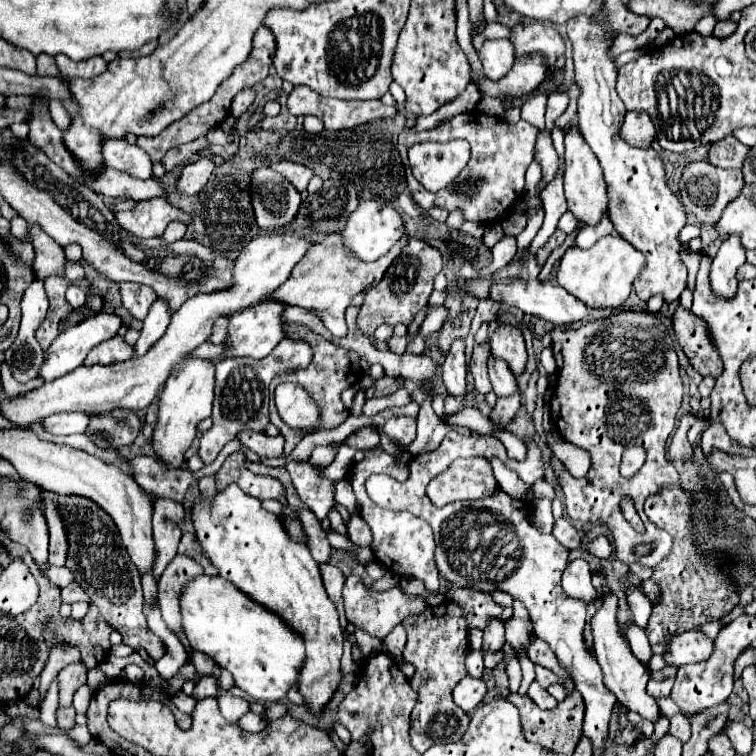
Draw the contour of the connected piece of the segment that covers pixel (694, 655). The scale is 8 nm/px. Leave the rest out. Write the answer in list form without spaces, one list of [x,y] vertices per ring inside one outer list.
[[[691,630],[691,632],[681,632],[681,634],[673,636],[667,642],[667,650],[665,650],[663,658],[665,658],[667,666],[681,668],[685,664],[709,658],[711,650],[713,650],[713,640],[709,640],[699,630]]]

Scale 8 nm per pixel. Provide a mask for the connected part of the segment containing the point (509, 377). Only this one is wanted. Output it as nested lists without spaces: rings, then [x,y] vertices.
[[[493,356],[489,358],[489,378],[491,378],[493,392],[497,398],[505,398],[505,396],[519,392],[517,378],[513,376],[513,372],[509,372],[509,368],[503,360],[497,360]]]

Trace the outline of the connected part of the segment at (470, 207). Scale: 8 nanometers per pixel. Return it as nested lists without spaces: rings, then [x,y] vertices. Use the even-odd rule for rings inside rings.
[[[465,112],[455,116],[453,120],[429,130],[429,132],[411,132],[403,130],[399,136],[399,156],[403,160],[405,174],[411,178],[411,168],[407,160],[407,148],[415,142],[449,142],[455,138],[463,138],[471,144],[471,160],[465,168],[465,172],[455,180],[455,184],[449,184],[443,190],[443,208],[455,210],[461,208],[467,220],[475,222],[495,222],[505,218],[503,214],[509,210],[509,206],[519,198],[525,186],[525,170],[533,162],[533,140],[537,136],[537,128],[531,126],[525,120],[519,120],[517,124],[509,124],[501,118],[487,116],[481,112]],[[491,138],[493,138],[493,160],[491,160]],[[493,190],[493,198],[491,196]]]

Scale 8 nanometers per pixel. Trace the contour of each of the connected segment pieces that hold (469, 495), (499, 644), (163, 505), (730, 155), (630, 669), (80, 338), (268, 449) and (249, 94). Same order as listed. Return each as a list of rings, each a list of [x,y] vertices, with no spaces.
[[[455,460],[441,476],[429,482],[427,496],[441,508],[455,500],[477,500],[495,490],[497,480],[487,460]]]
[[[491,618],[483,630],[483,650],[501,650],[505,644],[505,624],[499,618]]]
[[[163,498],[153,500],[153,540],[157,546],[157,564],[153,576],[157,580],[177,554],[177,544],[181,540],[179,522],[183,520],[183,516],[185,516],[183,504]]]
[[[727,136],[711,146],[709,162],[719,168],[743,168],[743,162],[749,152],[751,152],[749,146],[741,144],[733,136]]]
[[[607,592],[601,596],[601,606],[597,608],[597,614],[591,618],[591,628],[593,628],[593,650],[599,660],[599,666],[603,670],[605,684],[611,692],[615,692],[617,700],[621,706],[639,712],[643,718],[657,722],[657,702],[645,692],[645,682],[649,682],[649,670],[633,656],[629,642],[621,634],[619,622],[617,622],[617,612],[619,612],[619,598],[615,592]]]
[[[99,312],[99,314],[83,320],[81,324],[69,328],[67,332],[59,334],[57,340],[53,340],[51,348],[49,348],[47,354],[45,354],[45,362],[43,362],[43,368],[41,368],[41,378],[45,378],[45,380],[49,382],[49,380],[53,380],[53,378],[59,378],[59,376],[71,372],[71,370],[75,370],[77,366],[83,364],[87,352],[89,352],[93,346],[97,346],[97,344],[113,338],[113,336],[119,332],[121,326],[123,326],[123,322],[121,322],[121,318],[119,318],[117,314]]]
[[[245,432],[239,438],[249,450],[257,452],[263,458],[277,458],[283,454],[283,446],[285,446],[285,438],[283,436],[267,436],[267,434],[259,434],[259,432]]]
[[[247,88],[247,90],[241,90],[235,98],[233,98],[233,104],[231,104],[231,114],[235,116],[235,118],[239,118],[249,106],[251,106],[251,102],[253,102],[253,98],[255,98],[255,92],[251,90],[251,88]]]

